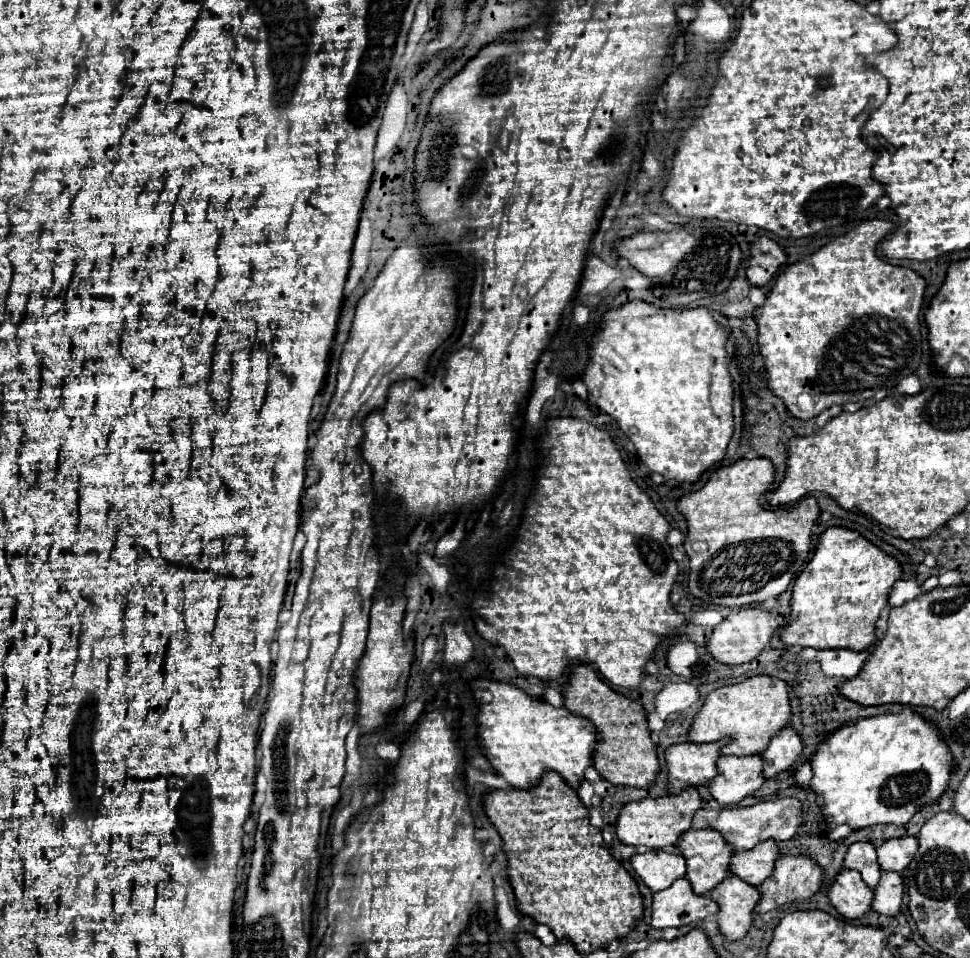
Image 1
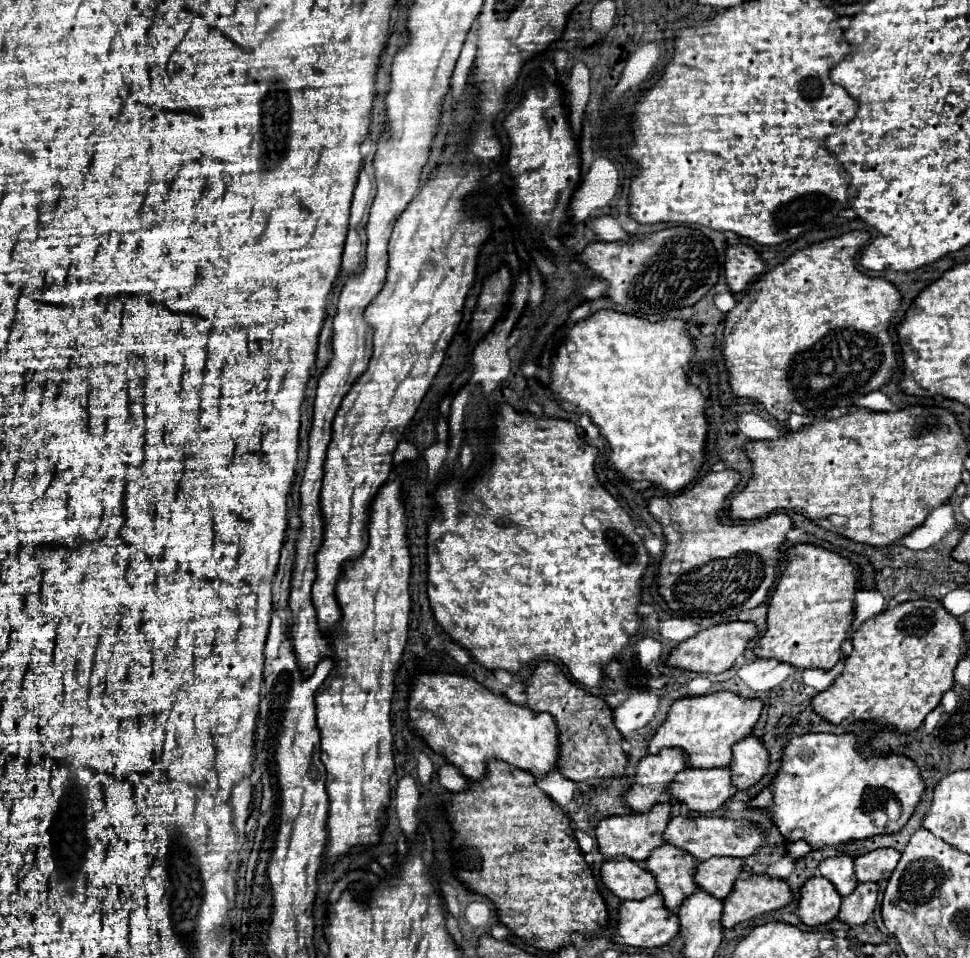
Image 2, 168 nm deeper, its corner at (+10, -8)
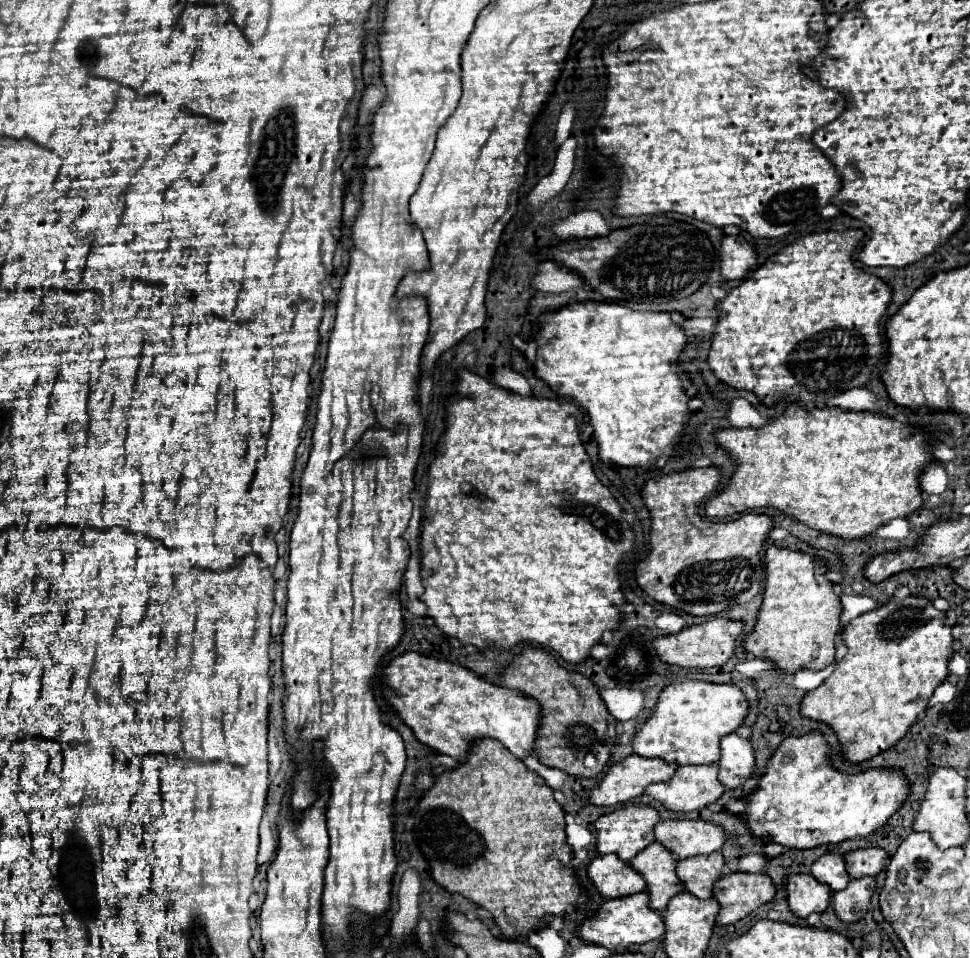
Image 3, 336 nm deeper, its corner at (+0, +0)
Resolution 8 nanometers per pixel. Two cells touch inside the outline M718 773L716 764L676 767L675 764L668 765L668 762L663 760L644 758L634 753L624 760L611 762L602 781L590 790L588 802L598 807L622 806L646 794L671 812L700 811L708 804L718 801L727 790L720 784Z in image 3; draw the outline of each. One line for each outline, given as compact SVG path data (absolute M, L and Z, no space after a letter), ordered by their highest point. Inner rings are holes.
M635 753L631 754L624 760L611 762L602 781L590 790L588 802L598 807L626 805L626 803L633 802L634 798L643 795L650 785L669 780L675 770L675 764L668 765L668 762L657 758L644 758Z
M716 764L679 766L669 780L650 785L644 794L671 812L700 811L727 790L720 784L718 773Z

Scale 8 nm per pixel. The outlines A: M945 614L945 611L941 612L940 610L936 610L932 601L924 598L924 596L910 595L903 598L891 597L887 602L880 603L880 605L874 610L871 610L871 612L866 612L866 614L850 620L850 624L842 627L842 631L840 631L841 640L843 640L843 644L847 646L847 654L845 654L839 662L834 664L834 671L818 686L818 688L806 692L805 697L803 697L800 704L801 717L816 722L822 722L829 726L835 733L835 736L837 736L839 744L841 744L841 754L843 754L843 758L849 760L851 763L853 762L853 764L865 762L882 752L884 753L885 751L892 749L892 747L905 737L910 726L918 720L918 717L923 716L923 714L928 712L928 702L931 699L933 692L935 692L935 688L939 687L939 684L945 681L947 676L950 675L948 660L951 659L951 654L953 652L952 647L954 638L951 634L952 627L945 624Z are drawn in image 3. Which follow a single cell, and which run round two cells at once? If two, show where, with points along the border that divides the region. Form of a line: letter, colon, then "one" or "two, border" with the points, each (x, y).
A: one

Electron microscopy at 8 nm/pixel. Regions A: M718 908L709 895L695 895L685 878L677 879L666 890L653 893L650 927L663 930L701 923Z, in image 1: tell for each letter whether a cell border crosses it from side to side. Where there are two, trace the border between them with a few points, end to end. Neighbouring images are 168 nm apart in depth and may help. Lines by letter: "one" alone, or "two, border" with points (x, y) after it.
A: one

